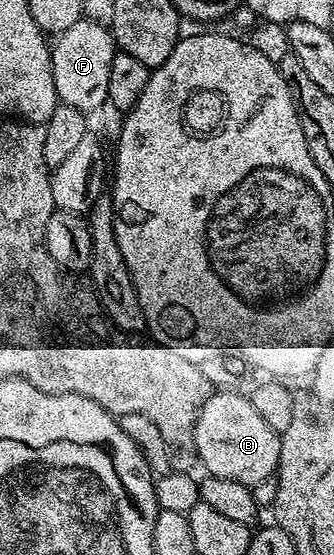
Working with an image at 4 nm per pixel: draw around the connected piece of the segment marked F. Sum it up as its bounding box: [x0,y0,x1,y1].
[50,17,115,113]

